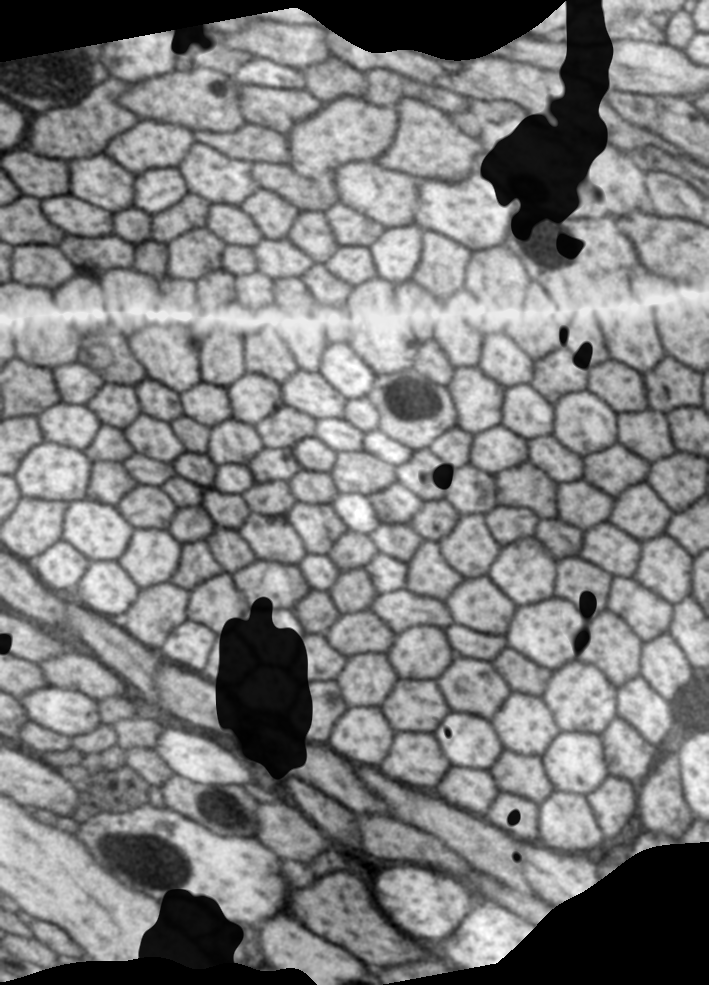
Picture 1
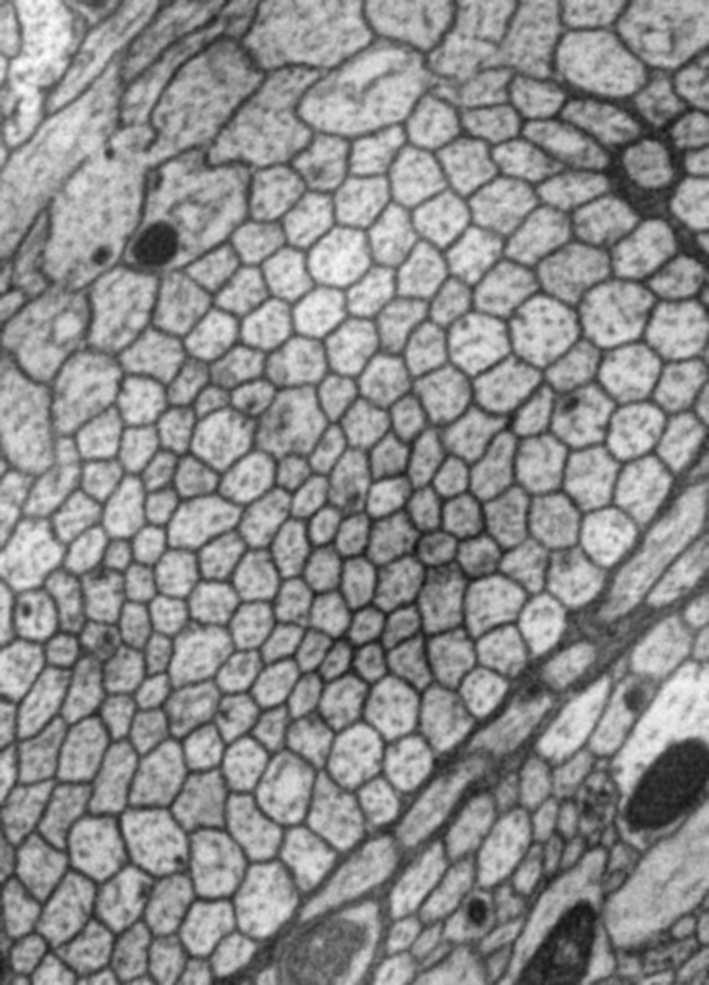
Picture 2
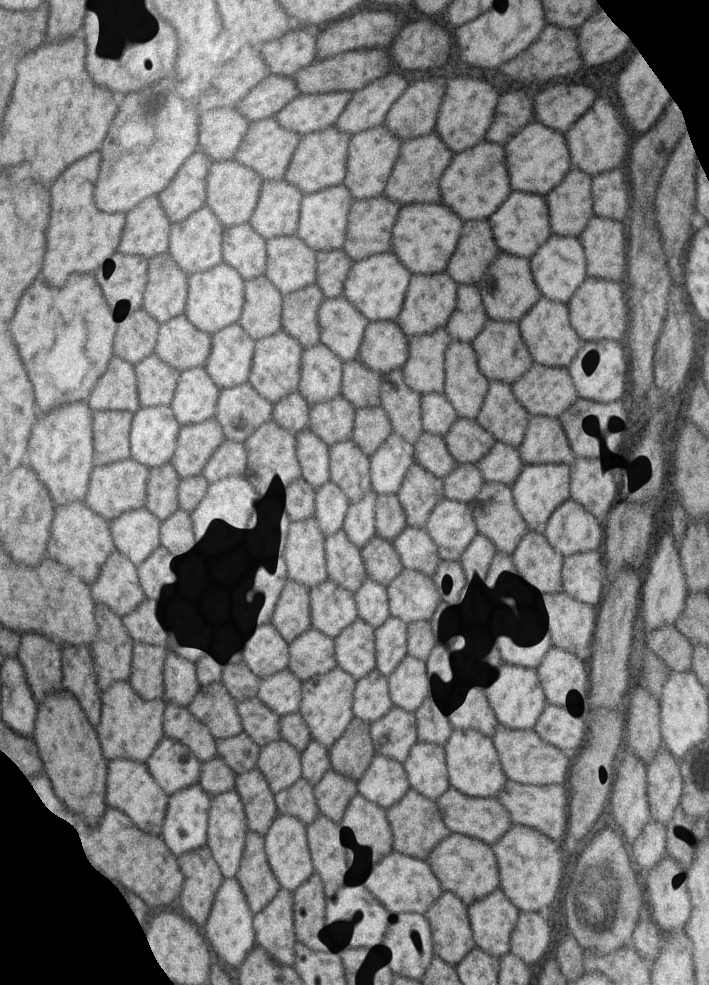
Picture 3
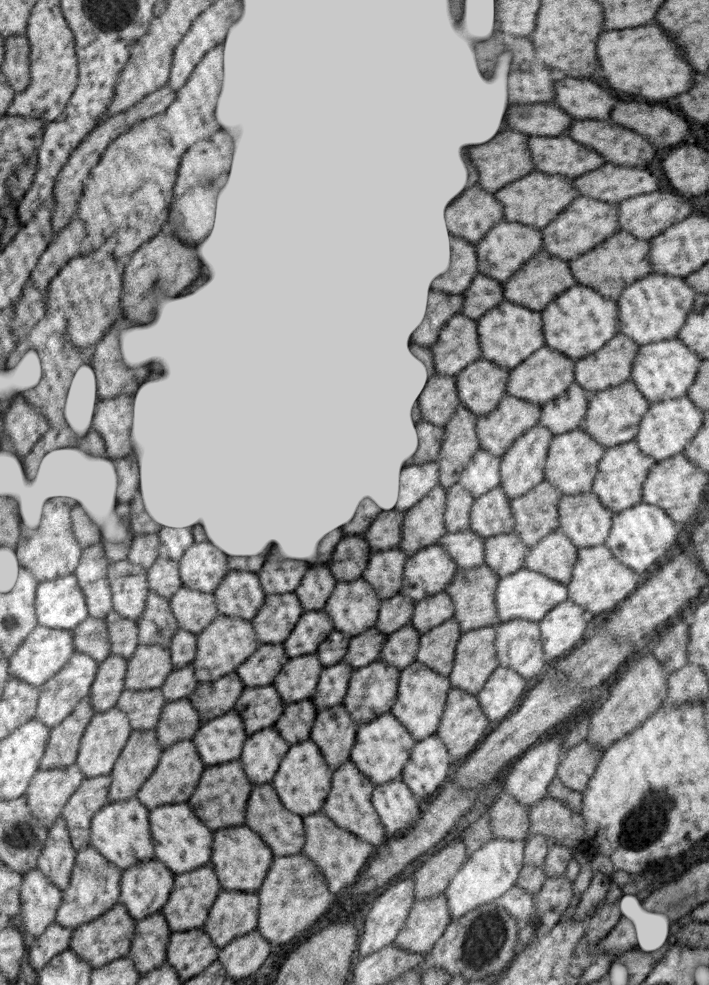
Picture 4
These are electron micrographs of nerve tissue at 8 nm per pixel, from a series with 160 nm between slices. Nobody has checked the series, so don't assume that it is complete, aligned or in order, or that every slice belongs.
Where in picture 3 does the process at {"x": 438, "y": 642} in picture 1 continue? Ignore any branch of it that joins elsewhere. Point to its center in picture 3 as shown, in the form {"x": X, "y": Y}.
{"x": 501, "y": 351}

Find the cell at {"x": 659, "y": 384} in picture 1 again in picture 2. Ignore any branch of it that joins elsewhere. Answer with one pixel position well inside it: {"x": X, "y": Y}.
{"x": 324, "y": 165}

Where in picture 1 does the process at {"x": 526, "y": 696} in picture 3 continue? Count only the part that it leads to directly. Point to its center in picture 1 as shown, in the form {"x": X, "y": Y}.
{"x": 100, "y": 532}

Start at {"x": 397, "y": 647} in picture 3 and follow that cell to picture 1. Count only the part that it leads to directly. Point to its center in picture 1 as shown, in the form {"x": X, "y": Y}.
{"x": 195, "y": 436}

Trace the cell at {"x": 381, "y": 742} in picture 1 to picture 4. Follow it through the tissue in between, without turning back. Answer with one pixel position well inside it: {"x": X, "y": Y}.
{"x": 640, "y": 536}

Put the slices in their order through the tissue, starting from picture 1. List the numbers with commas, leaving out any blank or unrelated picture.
1, 2, 3, 4

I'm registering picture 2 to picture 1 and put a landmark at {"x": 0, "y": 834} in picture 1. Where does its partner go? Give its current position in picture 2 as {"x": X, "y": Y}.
{"x": 624, "y": 910}

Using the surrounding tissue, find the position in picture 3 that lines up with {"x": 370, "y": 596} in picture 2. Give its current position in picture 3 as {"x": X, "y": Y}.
{"x": 427, "y": 568}

